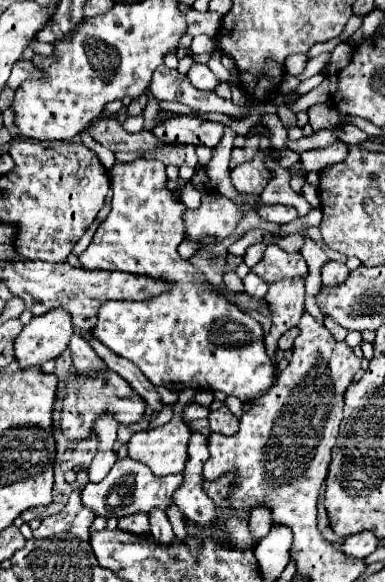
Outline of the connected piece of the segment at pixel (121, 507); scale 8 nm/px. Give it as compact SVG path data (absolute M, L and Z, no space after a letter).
M123 458L123 460L115 462L115 466L111 468L111 472L107 474L107 478L103 482L85 486L85 490L81 492L81 502L95 516L103 516L103 518L111 518L111 516L123 518L123 516L129 516L135 512L151 512L155 508L165 512L173 504L171 494L181 484L181 480L183 480L181 474L157 478L155 474L149 472L149 468L145 464L139 464L137 460L131 460L131 458Z

